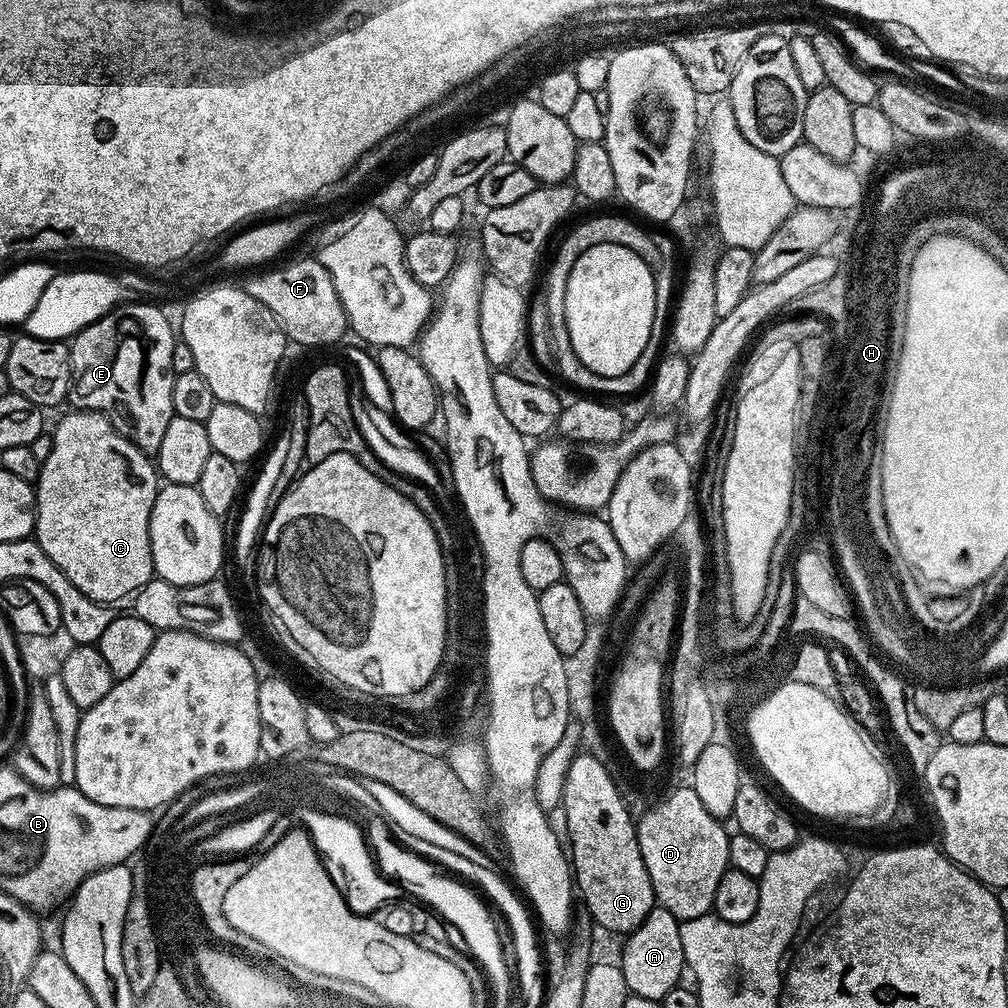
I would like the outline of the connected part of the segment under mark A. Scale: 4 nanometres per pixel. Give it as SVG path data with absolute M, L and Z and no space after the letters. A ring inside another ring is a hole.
M657 906L640 926L627 933L625 940L628 941L624 944L624 953L618 957L618 963L631 995L660 1002L681 983L680 975L685 975L686 965L680 925L681 921L670 914L670 910Z

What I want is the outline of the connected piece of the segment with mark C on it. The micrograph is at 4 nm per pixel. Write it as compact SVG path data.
M68 410L68 413L57 422L56 429L51 429L50 435L52 438L50 454L41 463L40 478L34 484L36 493L34 539L36 543L42 546L42 550L50 558L50 562L54 562L54 566L58 566L58 570L62 570L62 574L66 574L66 578L70 578L70 582L74 582L74 586L78 586L78 590L82 590L82 594L86 594L91 600L97 600L99 604L115 605L115 600L120 600L123 596L128 595L128 597L131 597L139 592L154 576L152 547L150 546L150 514L158 491L158 483L156 484L158 469L150 459L149 453L144 452L138 446L134 446L134 442L130 442L122 434L118 434L118 430L114 430L114 426L108 421L108 417L103 416L100 412Z

